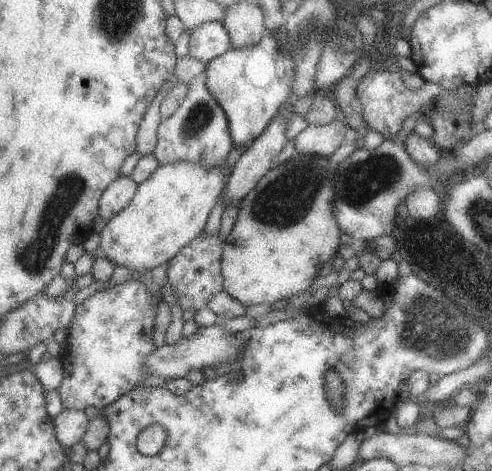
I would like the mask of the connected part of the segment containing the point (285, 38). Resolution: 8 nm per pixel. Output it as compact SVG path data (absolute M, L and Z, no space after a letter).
M283 27L267 33L251 46L242 46L234 49L229 47L225 52L206 63L204 68L204 85L209 94L219 103L227 119L227 128L233 146L247 148L269 124L278 108L285 102L290 91L294 75L294 62L290 50L294 43L290 42L289 34Z

